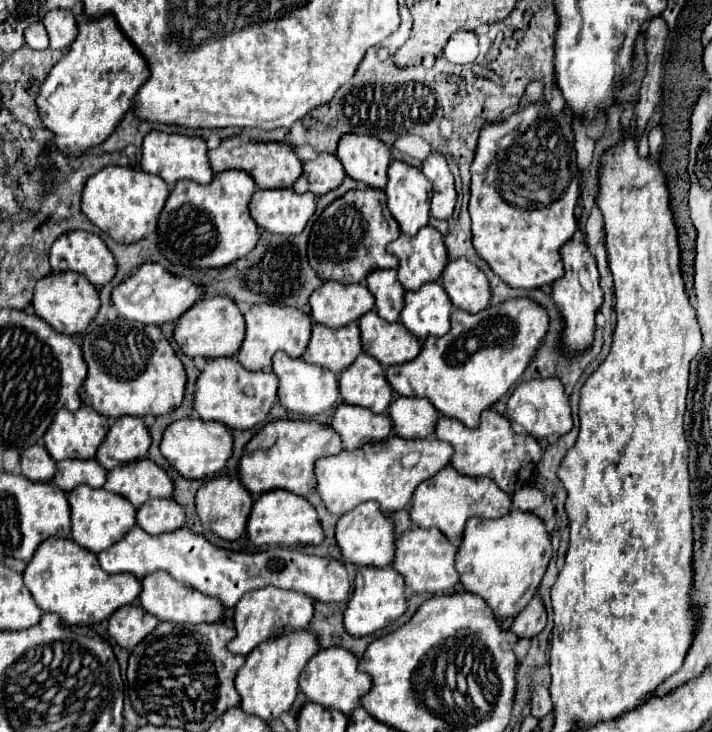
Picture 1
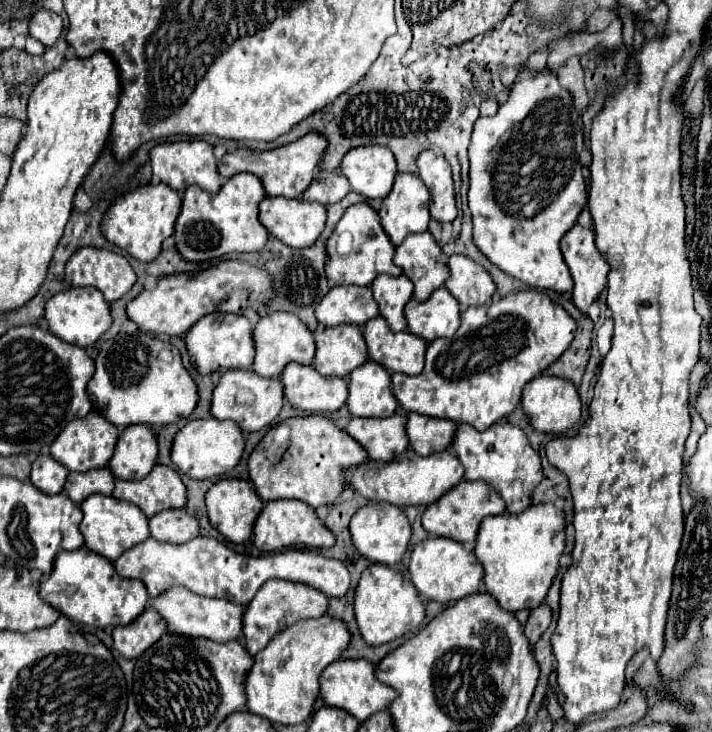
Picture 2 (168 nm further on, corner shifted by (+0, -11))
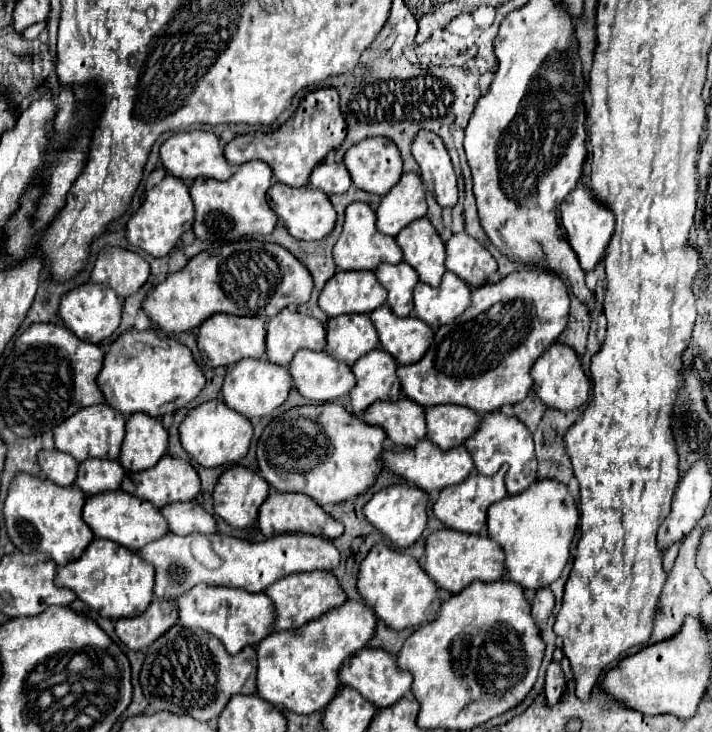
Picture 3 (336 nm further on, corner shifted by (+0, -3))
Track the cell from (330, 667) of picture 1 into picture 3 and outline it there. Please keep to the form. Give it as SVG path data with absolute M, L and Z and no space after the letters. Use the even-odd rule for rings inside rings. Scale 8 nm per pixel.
M370 647L362 649L354 657L350 657L348 665L340 667L338 679L340 679L340 685L348 685L348 687L356 689L366 701L370 701L374 707L380 707L380 709L390 707L398 699L402 699L410 691L410 685L412 685L412 675L406 671L400 671L396 667L394 655L386 653L384 649L370 649Z

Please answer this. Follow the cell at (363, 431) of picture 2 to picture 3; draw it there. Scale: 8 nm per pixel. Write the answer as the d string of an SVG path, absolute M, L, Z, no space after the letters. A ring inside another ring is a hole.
M402 397L398 399L396 403L392 401L378 401L378 403L372 403L364 413L362 413L362 421L368 423L368 425L374 425L374 427L380 427L384 429L386 437L394 443L394 445L404 445L404 447L412 447L414 443L418 443L420 439L424 439L426 435L426 421L422 419L422 407L418 403L414 403L412 399L408 397Z

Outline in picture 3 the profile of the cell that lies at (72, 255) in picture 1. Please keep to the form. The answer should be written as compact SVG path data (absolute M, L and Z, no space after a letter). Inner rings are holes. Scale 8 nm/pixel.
M104 247L94 261L90 281L112 287L118 297L128 297L146 283L148 275L150 267L138 253L122 247Z

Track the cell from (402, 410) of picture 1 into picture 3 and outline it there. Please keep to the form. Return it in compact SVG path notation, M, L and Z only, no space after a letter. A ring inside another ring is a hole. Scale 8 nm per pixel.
M426 407L426 437L440 449L462 445L478 425L480 415L466 407Z

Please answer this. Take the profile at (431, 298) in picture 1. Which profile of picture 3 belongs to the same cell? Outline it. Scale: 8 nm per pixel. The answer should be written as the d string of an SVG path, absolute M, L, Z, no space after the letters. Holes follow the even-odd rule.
M450 271L444 273L440 287L418 283L414 287L414 311L412 315L428 323L432 329L452 323L470 305L470 287L462 283Z

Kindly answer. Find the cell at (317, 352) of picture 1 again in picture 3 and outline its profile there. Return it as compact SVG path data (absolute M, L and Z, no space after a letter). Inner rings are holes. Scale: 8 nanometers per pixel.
M342 315L326 323L324 351L348 365L378 347L378 335L368 315Z

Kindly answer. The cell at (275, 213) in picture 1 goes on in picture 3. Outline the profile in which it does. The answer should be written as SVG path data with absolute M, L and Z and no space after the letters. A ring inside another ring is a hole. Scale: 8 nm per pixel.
M274 183L268 189L268 203L270 203L272 211L278 215L278 219L284 221L284 227L288 229L288 233L302 241L324 239L336 223L336 211L334 211L328 195L324 195L322 191L310 189L310 187L294 189L294 187L288 187L282 183Z

